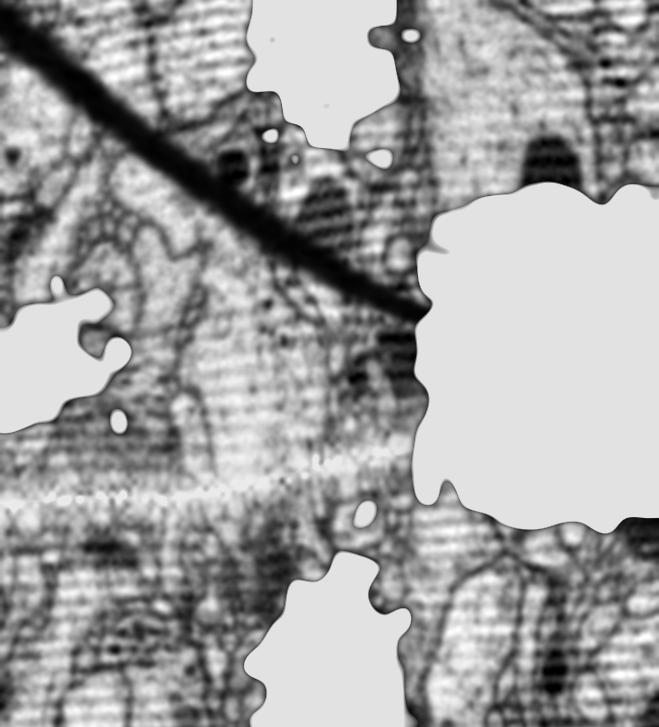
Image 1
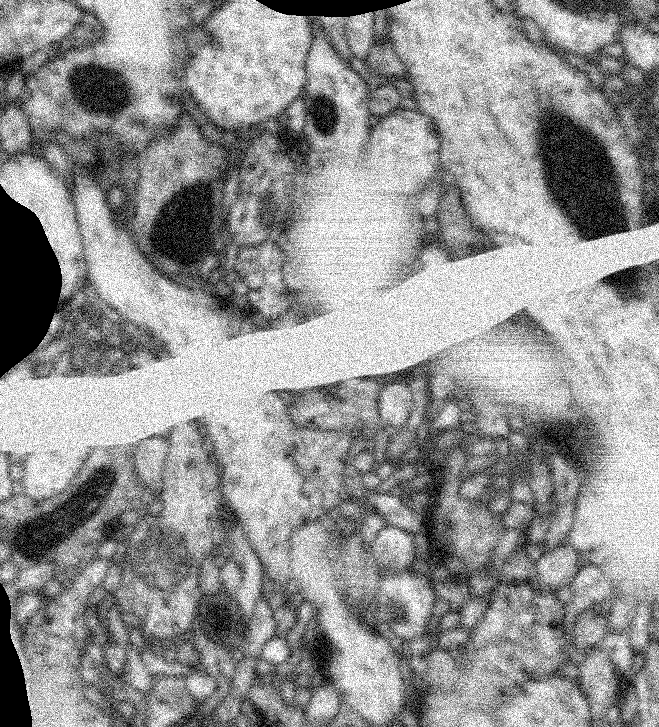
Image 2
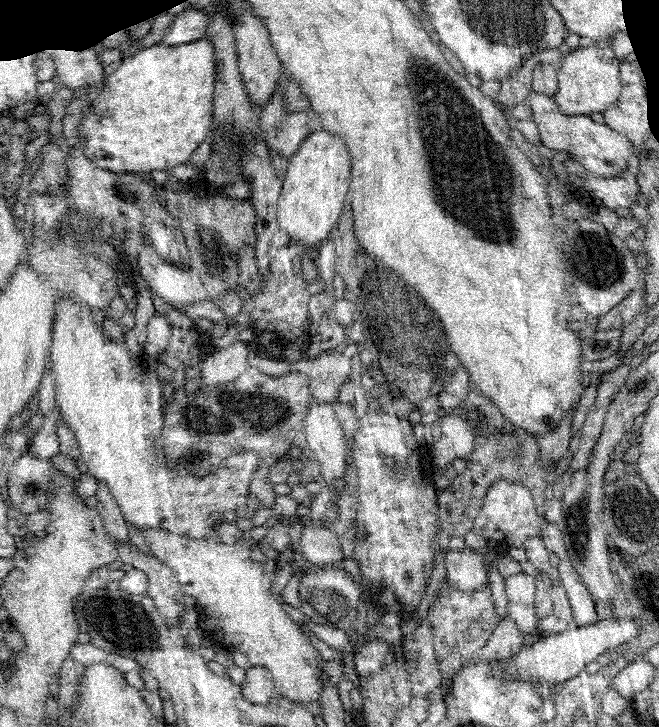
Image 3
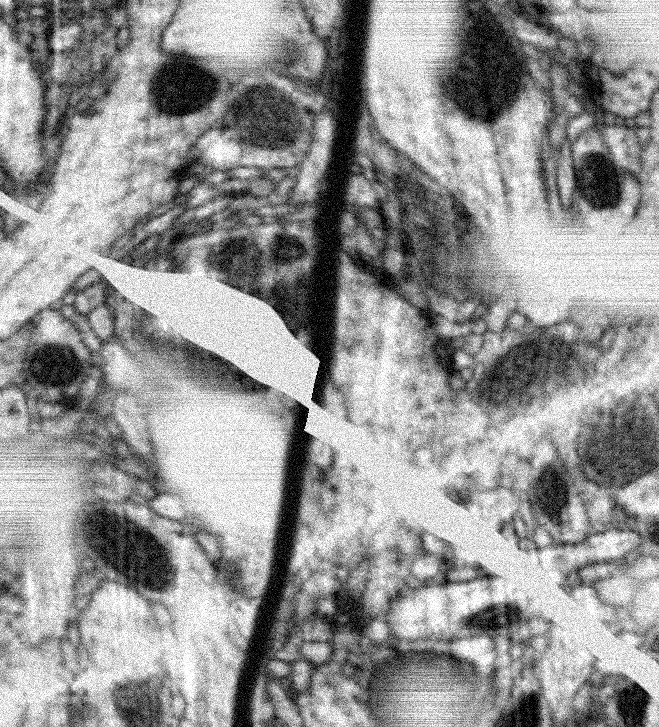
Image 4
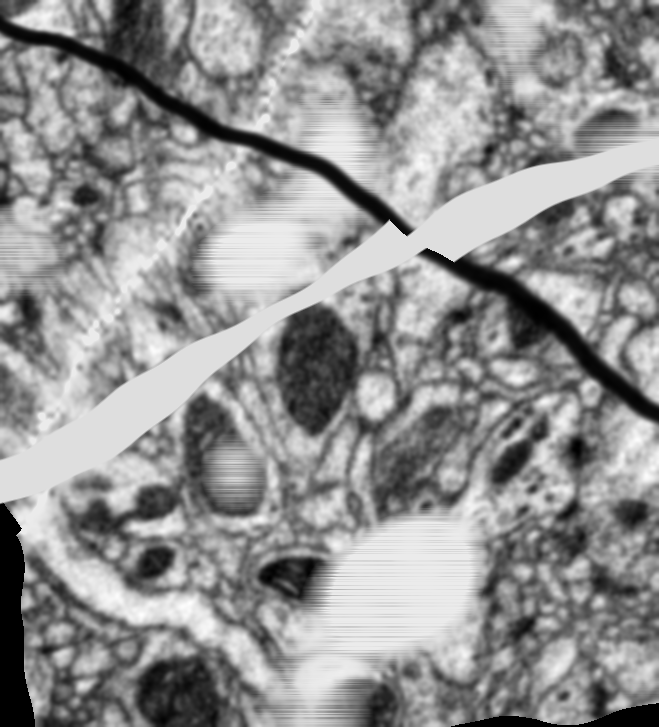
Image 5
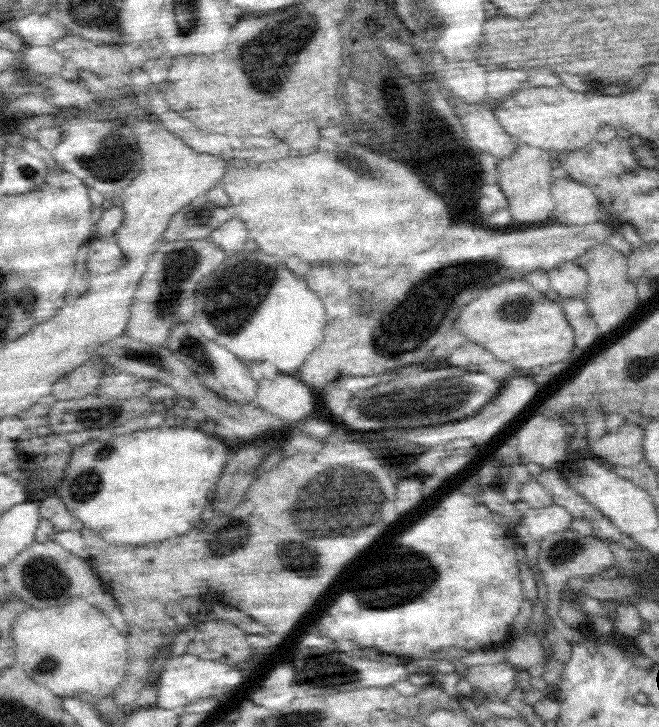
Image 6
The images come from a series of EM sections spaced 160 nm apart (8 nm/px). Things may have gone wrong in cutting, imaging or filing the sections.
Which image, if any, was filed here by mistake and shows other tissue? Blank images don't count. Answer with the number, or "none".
6

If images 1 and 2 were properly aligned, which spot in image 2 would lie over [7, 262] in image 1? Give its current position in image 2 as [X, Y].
[38, 356]

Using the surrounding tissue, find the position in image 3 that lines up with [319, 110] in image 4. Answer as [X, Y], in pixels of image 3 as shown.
[261, 242]

